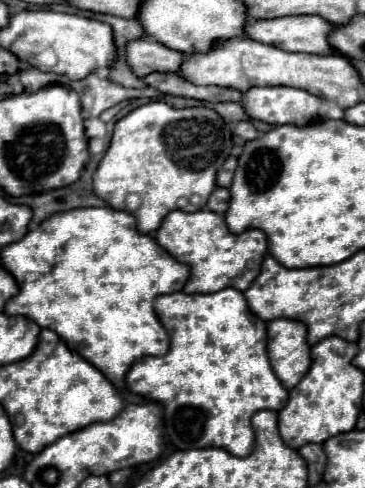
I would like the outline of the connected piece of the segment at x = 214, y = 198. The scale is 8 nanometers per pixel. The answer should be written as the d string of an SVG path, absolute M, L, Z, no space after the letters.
M217 187L217 189L211 193L207 207L209 207L211 211L215 211L215 213L223 215L223 213L227 211L227 203L229 203L229 191L227 191L227 189Z

